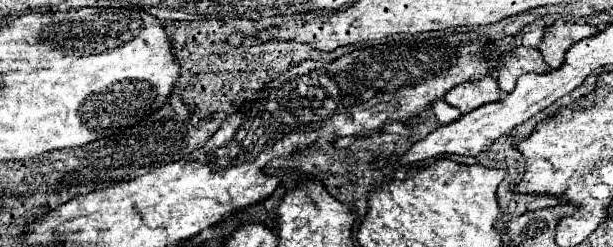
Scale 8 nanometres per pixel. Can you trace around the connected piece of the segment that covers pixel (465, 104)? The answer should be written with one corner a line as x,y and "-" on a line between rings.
486,76
482,80
476,80
476,82
464,82
456,88
452,88
448,94
446,94
446,102
454,108
458,108
462,114
482,106
482,104
488,104
488,102
496,102
500,100
502,96
498,94
498,82
492,78
492,76

